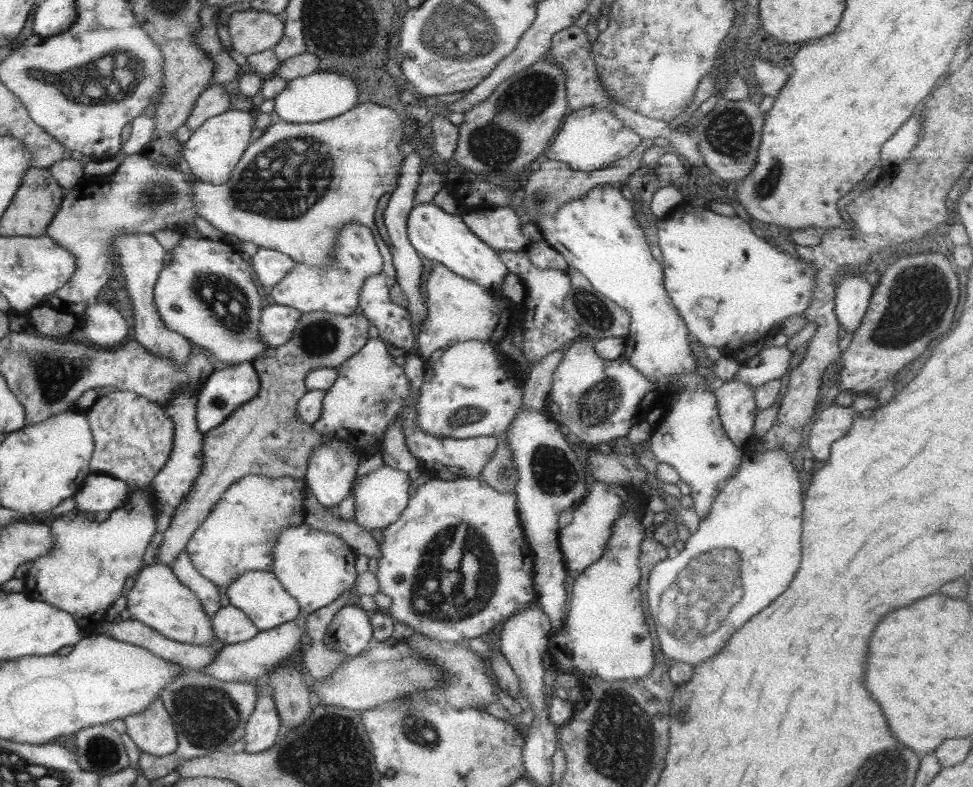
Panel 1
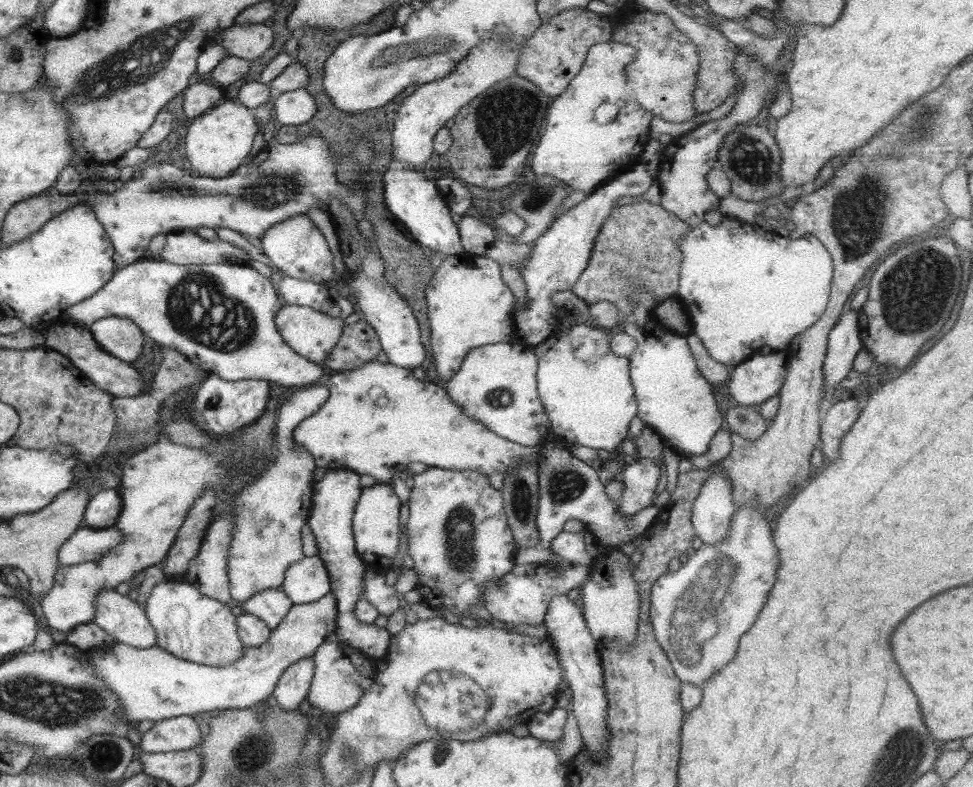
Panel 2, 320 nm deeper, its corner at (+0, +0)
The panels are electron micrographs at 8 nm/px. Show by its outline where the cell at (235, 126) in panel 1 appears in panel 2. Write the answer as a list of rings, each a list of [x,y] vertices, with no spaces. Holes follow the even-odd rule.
[[[228,100],[209,108],[204,114],[195,118],[181,138],[195,174],[202,177],[222,178],[231,175],[242,165],[242,160],[251,153],[253,140],[259,130],[251,109],[244,105],[238,106]]]

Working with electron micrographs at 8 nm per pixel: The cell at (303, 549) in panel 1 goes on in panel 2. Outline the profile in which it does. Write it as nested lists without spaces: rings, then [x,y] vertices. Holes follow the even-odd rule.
[[[318,555],[305,556],[286,569],[280,588],[293,604],[314,602],[331,592],[330,575]]]

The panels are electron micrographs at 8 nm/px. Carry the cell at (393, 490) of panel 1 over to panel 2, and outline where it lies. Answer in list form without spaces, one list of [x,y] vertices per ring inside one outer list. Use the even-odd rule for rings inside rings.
[[[376,482],[362,489],[355,506],[352,528],[355,549],[365,566],[378,566],[378,562],[383,561],[388,568],[397,556],[400,550],[400,507],[401,500],[396,496],[390,483]]]

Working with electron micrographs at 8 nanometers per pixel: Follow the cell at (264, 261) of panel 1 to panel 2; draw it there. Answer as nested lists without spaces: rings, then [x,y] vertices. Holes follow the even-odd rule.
[[[308,215],[290,217],[271,226],[270,229],[266,229],[258,245],[274,266],[280,270],[280,276],[320,284],[333,283],[334,256],[330,252],[324,235]]]

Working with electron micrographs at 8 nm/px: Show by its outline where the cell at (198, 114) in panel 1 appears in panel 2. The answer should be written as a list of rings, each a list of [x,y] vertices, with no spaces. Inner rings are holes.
[[[205,83],[188,85],[182,92],[184,114],[189,119],[198,118],[220,100],[222,89]]]

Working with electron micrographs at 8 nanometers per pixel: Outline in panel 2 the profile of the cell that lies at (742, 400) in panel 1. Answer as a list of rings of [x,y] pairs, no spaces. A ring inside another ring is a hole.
[[[782,351],[769,353],[768,355],[752,355],[734,368],[730,369],[728,385],[730,394],[735,402],[750,408],[751,404],[762,404],[769,398],[779,394],[781,386],[784,385],[787,371],[787,354]]]

